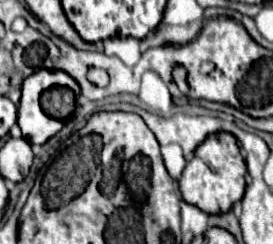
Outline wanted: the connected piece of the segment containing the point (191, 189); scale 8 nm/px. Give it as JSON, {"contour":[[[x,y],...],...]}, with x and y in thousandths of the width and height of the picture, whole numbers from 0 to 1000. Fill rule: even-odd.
{"contour":[[[791,545],[711,619],[711,643],[667,701],[652,758],[681,832],[740,857],[762,881],[806,881],[835,873],[850,840],[894,807],[894,725],[901,668],[879,635],[864,570],[842,545]]]}

